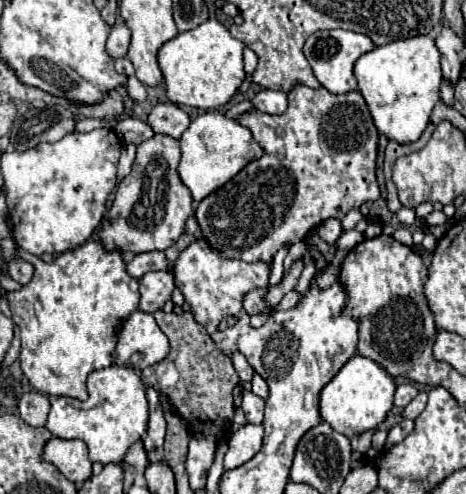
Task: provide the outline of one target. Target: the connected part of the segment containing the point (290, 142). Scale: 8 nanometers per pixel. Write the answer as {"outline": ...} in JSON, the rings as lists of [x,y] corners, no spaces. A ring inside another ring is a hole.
{"outline":[[[296,85],[290,93],[288,93],[288,109],[286,113],[282,115],[268,115],[268,113],[262,113],[262,111],[252,111],[252,113],[246,113],[242,117],[238,117],[238,121],[242,125],[246,125],[254,139],[264,147],[264,157],[262,159],[256,159],[252,161],[250,165],[246,165],[234,179],[230,179],[224,187],[220,187],[216,191],[216,199],[212,201],[212,195],[206,197],[204,201],[198,203],[198,209],[196,209],[196,217],[198,217],[198,223],[200,223],[200,229],[202,229],[202,235],[210,241],[212,247],[216,247],[224,257],[228,259],[242,259],[242,261],[272,261],[274,259],[274,253],[282,247],[282,245],[292,245],[296,241],[302,241],[306,235],[312,233],[312,229],[316,229],[322,221],[330,219],[330,217],[344,217],[352,207],[360,207],[364,201],[376,201],[380,197],[380,189],[378,189],[378,183],[376,183],[376,145],[378,145],[378,129],[374,127],[374,121],[370,117],[370,111],[366,107],[366,101],[364,97],[360,95],[360,91],[352,91],[352,93],[346,93],[346,95],[330,95],[324,87],[320,89],[308,89],[304,85]]]}

